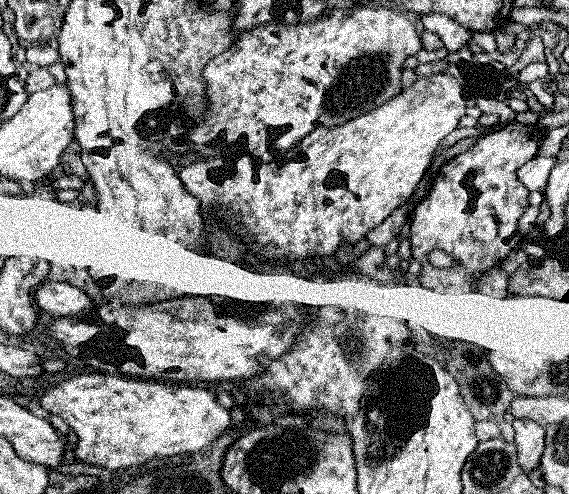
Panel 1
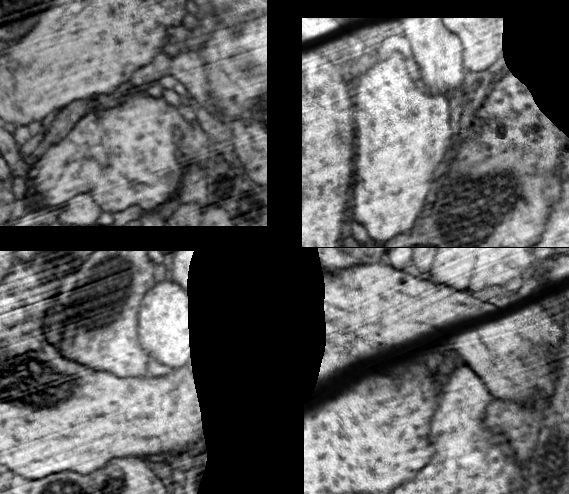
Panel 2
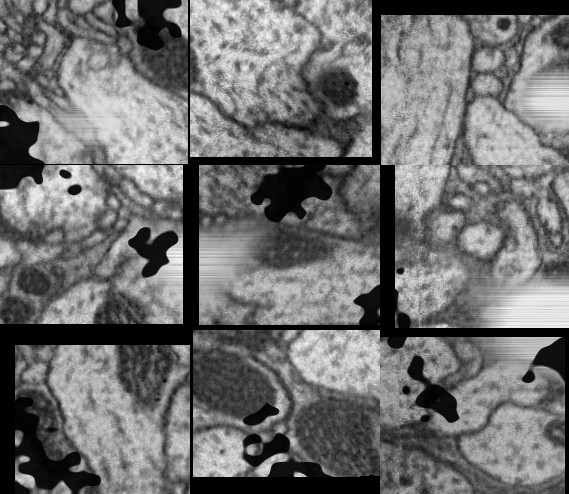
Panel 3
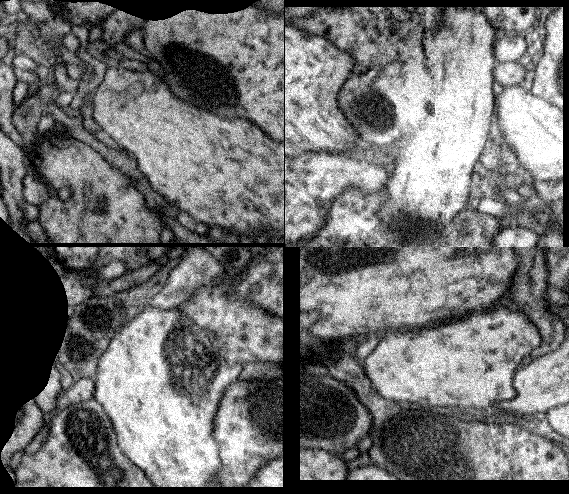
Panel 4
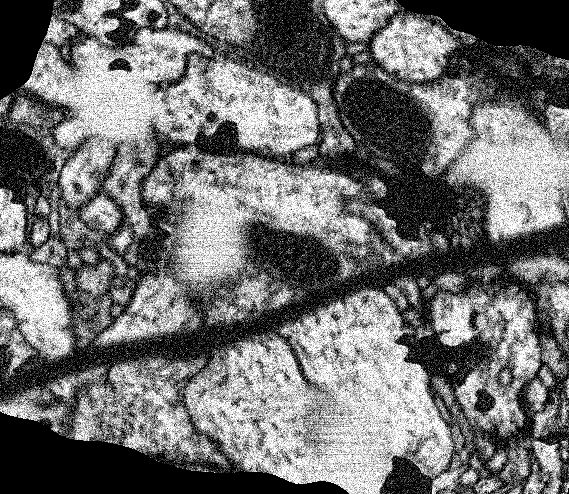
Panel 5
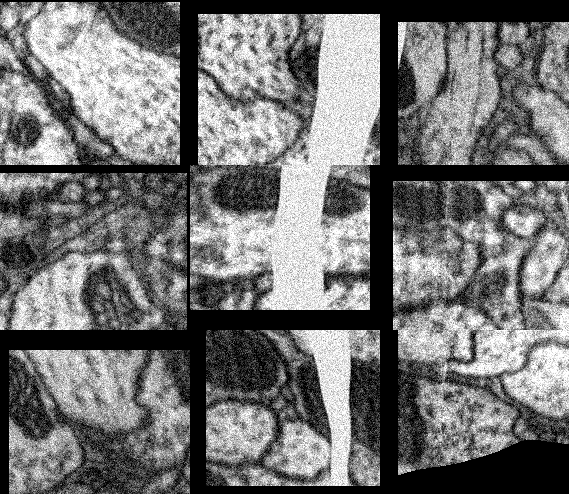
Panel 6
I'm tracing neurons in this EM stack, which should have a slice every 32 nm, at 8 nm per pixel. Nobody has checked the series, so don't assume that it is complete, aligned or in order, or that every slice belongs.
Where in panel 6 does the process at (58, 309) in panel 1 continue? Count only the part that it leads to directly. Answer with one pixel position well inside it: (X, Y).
(525, 221)

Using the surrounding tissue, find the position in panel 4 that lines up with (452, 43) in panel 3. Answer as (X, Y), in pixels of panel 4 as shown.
(475, 35)

